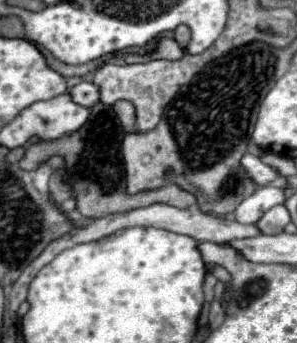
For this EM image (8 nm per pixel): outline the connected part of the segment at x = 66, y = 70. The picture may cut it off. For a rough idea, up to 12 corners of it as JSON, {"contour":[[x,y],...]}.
{"contour":[[53,55],[47,57],[49,67],[59,75],[83,77],[101,65],[99,59],[85,65],[67,65]]}

